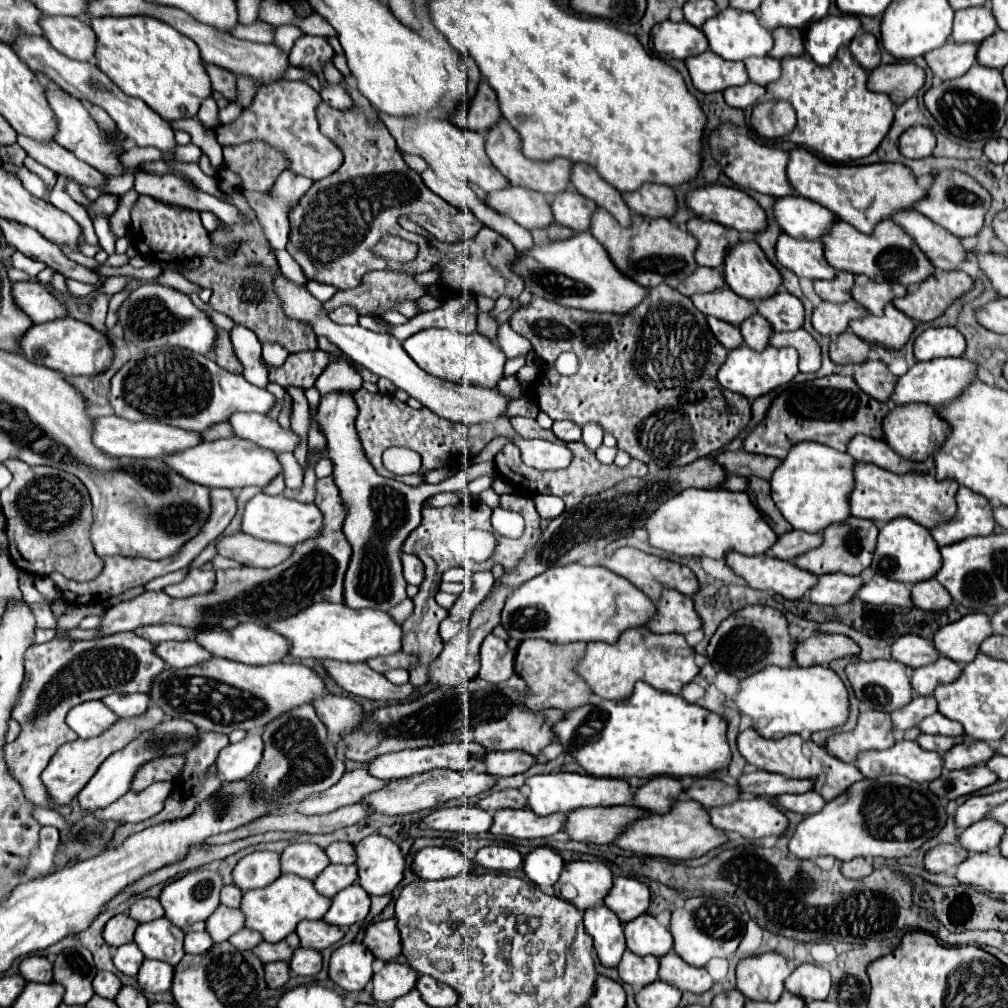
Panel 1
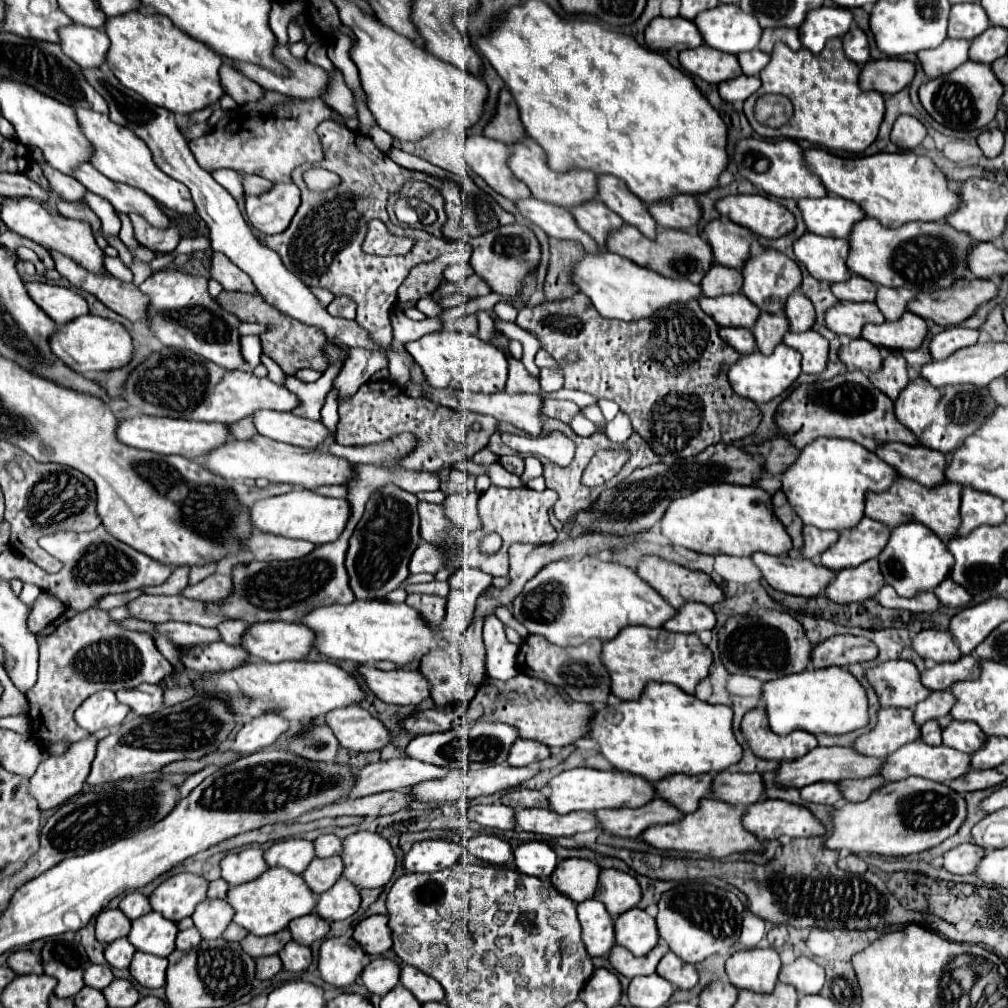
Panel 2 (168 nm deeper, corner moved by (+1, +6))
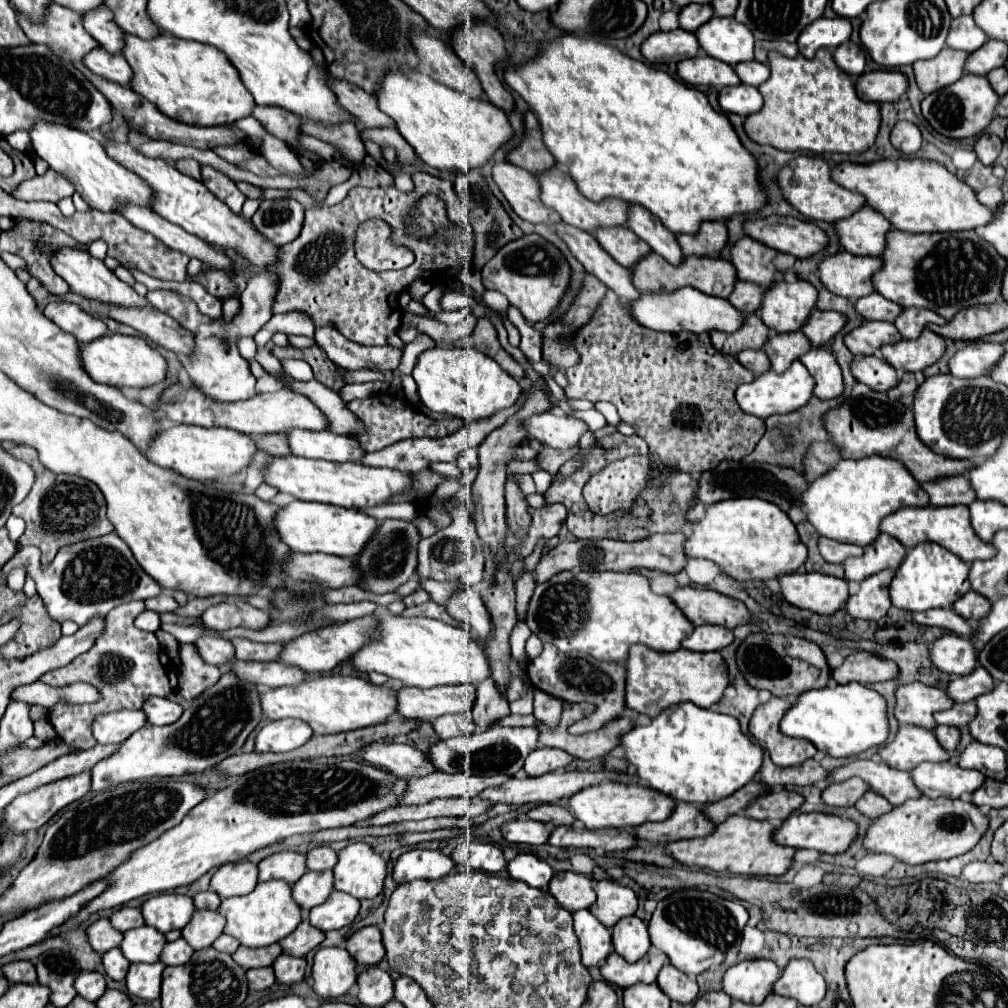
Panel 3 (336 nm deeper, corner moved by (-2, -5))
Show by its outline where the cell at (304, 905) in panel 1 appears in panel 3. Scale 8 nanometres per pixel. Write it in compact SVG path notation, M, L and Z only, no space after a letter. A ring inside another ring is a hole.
M286 881L258 883L248 895L224 899L218 911L228 921L224 933L236 937L246 947L266 947L278 943L280 939L288 937L288 933L292 933L302 921L302 909L296 901L292 901L292 889L286 885Z

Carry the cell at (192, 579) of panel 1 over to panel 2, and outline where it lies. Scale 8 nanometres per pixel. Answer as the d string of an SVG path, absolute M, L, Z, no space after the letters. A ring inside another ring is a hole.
M211 574L203 582L199 582L195 586L187 586L183 590L183 596L199 600L199 602L221 604L221 602L225 602L231 596L231 592L233 592L233 582L231 582L229 576Z

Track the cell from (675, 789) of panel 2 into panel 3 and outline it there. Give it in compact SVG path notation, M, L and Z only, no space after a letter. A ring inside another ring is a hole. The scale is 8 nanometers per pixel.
M748 783L748 785L744 785L742 789L738 789L736 793L724 797L724 799L704 805L702 811L704 811L704 815L706 815L714 825L718 825L718 823L722 823L726 817L730 817L730 815L734 815L734 813L740 813L754 797L758 797L758 795L764 793L766 789L770 789L770 787L766 787L766 785L762 785L762 783Z

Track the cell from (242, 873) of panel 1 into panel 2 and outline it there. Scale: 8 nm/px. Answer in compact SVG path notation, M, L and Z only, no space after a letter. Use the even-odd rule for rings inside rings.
M245 848L241 852L231 852L221 860L219 866L221 866L221 878L229 886L251 882L261 872L267 870L267 864L263 862L263 850L259 848Z

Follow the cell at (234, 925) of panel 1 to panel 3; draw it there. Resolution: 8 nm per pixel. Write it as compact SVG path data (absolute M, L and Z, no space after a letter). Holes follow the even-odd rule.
M196 911L192 921L182 929L182 937L194 947L210 947L226 927L226 919L218 911Z

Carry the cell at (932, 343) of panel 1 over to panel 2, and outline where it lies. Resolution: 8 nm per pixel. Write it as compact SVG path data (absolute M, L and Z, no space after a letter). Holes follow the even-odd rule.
M953 326L953 328L945 328L941 334L937 334L931 340L929 350L931 350L931 356L935 360L945 360L953 352L957 352L961 348L967 348L967 346L973 346L977 342L977 338L979 338L979 330Z

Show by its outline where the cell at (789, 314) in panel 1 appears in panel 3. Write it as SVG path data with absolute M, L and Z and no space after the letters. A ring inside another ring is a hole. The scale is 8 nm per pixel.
M814 309L806 319L802 333L808 337L812 347L820 347L824 341L830 341L842 329L844 323L846 323L846 317L842 317L836 311Z

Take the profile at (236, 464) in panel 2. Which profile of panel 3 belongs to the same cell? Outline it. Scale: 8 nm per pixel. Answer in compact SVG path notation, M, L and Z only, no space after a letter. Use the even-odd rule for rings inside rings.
M286 455L272 457L272 461L266 463L264 483L276 487L282 493L290 493L302 501L318 501L338 507L372 507L386 503L390 495L406 489L412 483L412 475L406 475L396 469L366 467L360 463L332 463Z

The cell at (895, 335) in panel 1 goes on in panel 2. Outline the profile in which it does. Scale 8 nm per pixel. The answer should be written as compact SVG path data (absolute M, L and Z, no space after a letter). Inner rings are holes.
M905 312L899 322L867 324L861 336L881 348L917 350L923 344L927 332L929 332L929 326L921 316L913 312Z

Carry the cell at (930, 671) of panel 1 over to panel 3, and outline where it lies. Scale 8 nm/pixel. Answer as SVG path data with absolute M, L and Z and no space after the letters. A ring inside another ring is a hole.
M976 667L968 675L952 675L946 687L946 695L954 703L966 703L982 693L988 693L990 689L994 689L994 679L990 673L986 673L986 669Z

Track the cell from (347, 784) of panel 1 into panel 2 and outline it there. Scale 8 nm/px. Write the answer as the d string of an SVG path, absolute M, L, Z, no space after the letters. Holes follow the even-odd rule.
M395 758L387 762L375 762L367 764L359 770L355 786L347 794L347 798L361 798L369 794L379 794L387 790L399 790L399 788L411 788L415 784L437 780L447 776L451 770L441 768L435 764L419 762L415 758Z

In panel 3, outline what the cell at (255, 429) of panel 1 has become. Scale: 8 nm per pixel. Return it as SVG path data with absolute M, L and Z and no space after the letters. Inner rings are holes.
M290 429L286 431L290 453L310 459L326 459L326 461L358 461L364 451L358 441L348 435L336 435L328 429L324 431L302 431Z

